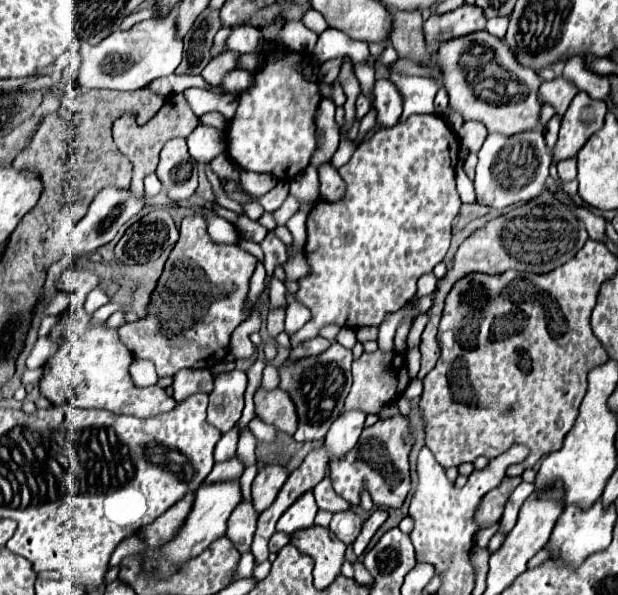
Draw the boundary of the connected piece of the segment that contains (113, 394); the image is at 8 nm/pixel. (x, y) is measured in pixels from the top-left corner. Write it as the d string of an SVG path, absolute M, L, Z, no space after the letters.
M75 267L67 269L59 281L59 289L67 291L71 296L68 308L62 313L59 323L51 329L51 335L61 341L59 351L49 359L49 371L39 381L41 393L53 405L73 405L83 409L107 409L111 413L133 415L133 417L153 417L159 413L167 413L177 407L175 399L165 393L165 389L153 387L137 387L129 377L129 363L133 353L121 345L115 329L107 329L105 325L89 327L91 315L83 311L83 301L99 283L99 277L91 271L79 271Z

